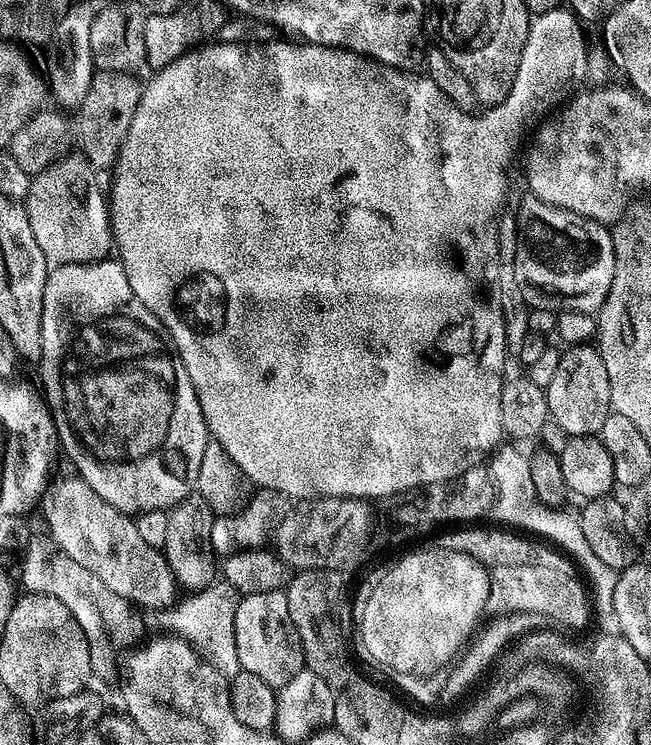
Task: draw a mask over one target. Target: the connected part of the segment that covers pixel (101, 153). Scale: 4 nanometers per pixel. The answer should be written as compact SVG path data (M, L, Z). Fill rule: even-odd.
M99 70L93 71L92 73L92 81L90 82L90 90L86 90L86 98L82 98L82 102L80 103L80 107L75 109L74 116L76 116L76 140L80 143L79 151L88 159L90 162L90 166L97 170L105 170L111 169L116 160L116 152L120 149L120 143L124 140L124 135L126 134L126 130L130 124L130 118L134 118L134 110L138 106L138 102L140 101L140 94L142 91L141 81L136 81L137 77L130 72L102 72Z

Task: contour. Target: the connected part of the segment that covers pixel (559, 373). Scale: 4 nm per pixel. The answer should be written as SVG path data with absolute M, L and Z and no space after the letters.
M573 344L560 352L558 366L548 387L548 414L570 436L595 436L602 430L602 422L612 412L610 378L602 363L599 347L592 344Z

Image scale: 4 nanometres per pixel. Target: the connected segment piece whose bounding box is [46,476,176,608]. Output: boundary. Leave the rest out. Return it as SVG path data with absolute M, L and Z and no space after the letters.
M73 476L73 478L64 481L57 486L56 490L54 488L47 504L46 518L52 536L50 537L51 541L61 552L67 554L68 558L77 562L78 566L85 567L90 574L94 574L100 582L105 583L114 594L121 595L122 598L126 598L137 607L166 608L173 603L176 583L169 564L159 549L149 546L143 541L139 536L135 521L127 513L120 512L116 507L111 506L79 476Z

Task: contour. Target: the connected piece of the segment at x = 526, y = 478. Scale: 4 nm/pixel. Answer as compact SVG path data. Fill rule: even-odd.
M497 447L486 464L488 471L492 473L492 481L496 487L494 516L500 519L497 521L509 529L523 530L533 537L551 542L561 553L567 554L569 552L580 563L581 569L579 568L579 571L583 573L590 585L590 596L594 601L595 611L597 608L598 611L605 612L605 614L611 613L614 602L614 586L618 575L617 569L600 562L597 555L590 550L589 543L586 542L586 537L582 534L580 517L575 511L573 513L563 512L565 510L563 507L543 504L538 498L538 494L534 494L534 482L530 478L528 456L516 449L519 447L504 447Z

